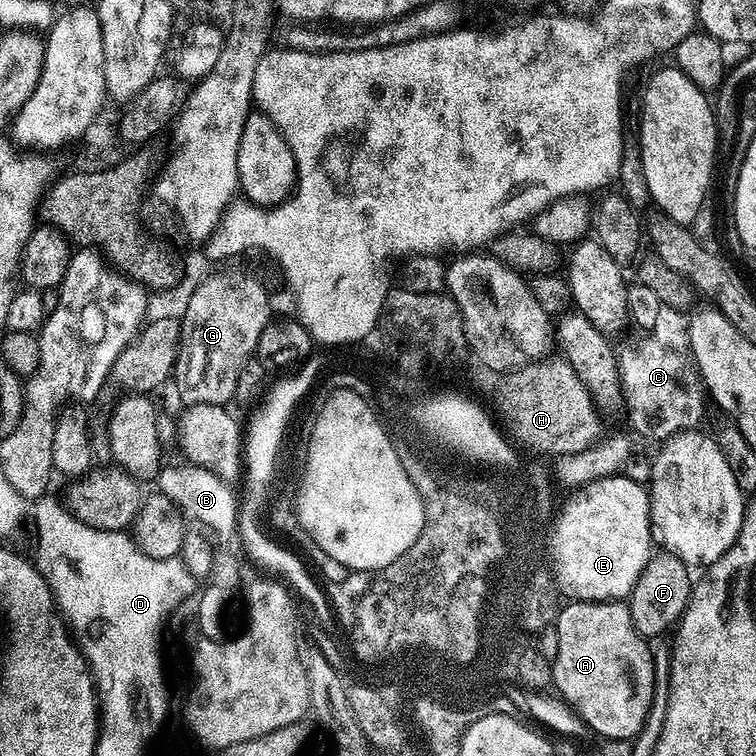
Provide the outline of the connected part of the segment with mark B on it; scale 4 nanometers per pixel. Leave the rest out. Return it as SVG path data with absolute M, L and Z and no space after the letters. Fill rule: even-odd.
M165 465L160 470L156 478L159 493L179 506L185 521L191 527L210 535L219 545L227 545L228 541L232 538L234 540L237 535L239 501L231 490L233 487L199 465L185 465Z

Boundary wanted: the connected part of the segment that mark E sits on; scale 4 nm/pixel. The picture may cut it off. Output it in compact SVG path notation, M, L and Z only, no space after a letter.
M617 474L573 491L567 497L564 517L560 520L560 544L560 572L563 581L572 587L570 597L578 600L627 601L654 555L649 489L643 483L632 480L631 475Z

